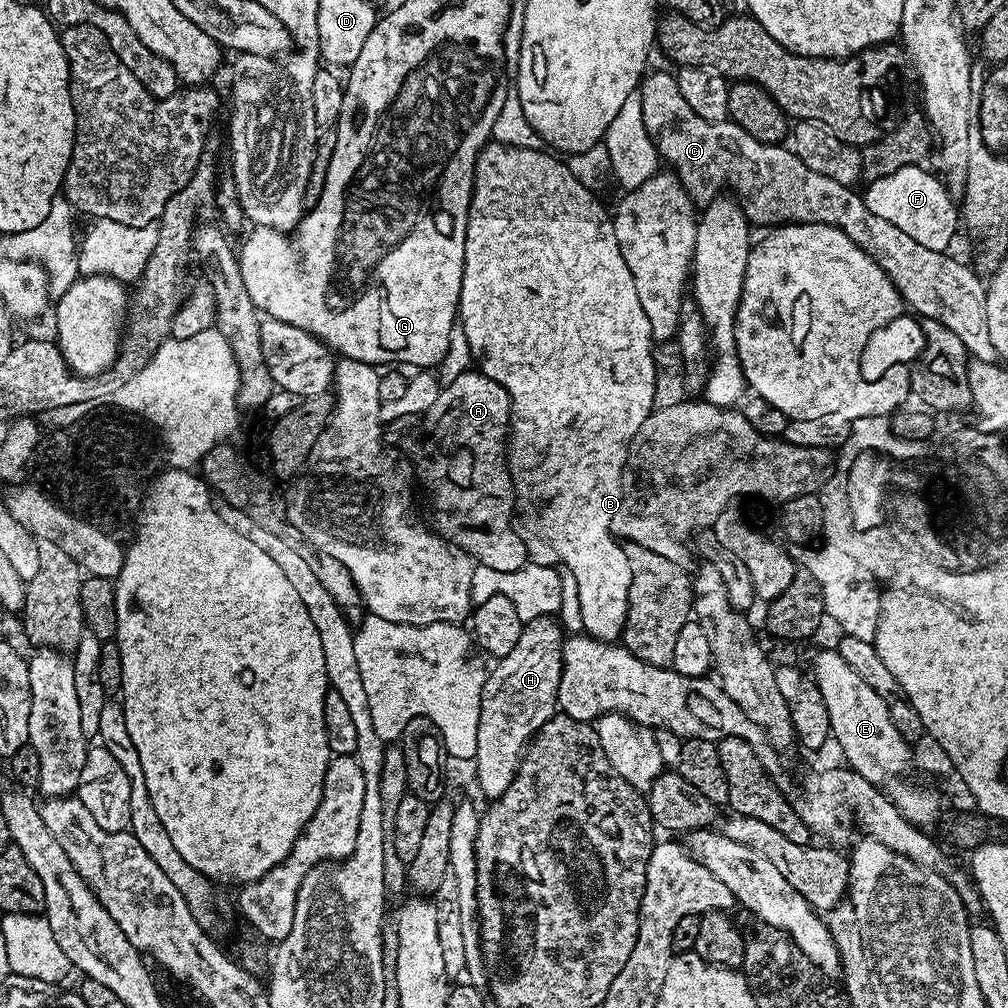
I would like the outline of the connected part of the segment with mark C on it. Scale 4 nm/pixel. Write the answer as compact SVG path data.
M649 71L640 82L638 95L642 102L642 122L646 122L646 130L654 142L659 159L664 160L669 169L675 172L682 182L686 194L692 203L703 206L717 199L724 187L732 188L734 197L749 225L768 224L764 226L779 226L786 223L794 224L825 224L834 226L850 238L864 252L883 268L905 303L914 308L919 317L942 322L961 339L967 347L969 355L976 360L997 361L994 346L990 343L990 334L987 333L986 286L979 273L971 265L960 264L952 254L929 250L921 243L914 241L910 234L903 233L898 226L886 222L884 218L872 214L866 206L864 197L855 187L834 182L834 178L826 178L826 174L817 174L810 170L796 156L791 147L780 144L763 144L752 138L746 130L733 122L712 124L706 118L694 114L686 98L682 98L682 90L678 90L675 75L668 72Z

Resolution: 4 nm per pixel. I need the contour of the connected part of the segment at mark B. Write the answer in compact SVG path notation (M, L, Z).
M489 142L485 144L484 149L480 151L480 156L476 160L476 177L472 183L472 201L468 211L468 221L466 222L466 246L464 247L464 273L462 274L462 290L460 291L460 306L458 309L458 319L462 322L462 327L466 332L466 339L470 344L470 354L475 367L486 374L486 378L494 378L498 386L506 390L506 394L512 399L512 411L515 419L520 420L526 427L532 431L532 440L536 443L536 448L540 451L540 468L544 471L544 500L548 503L548 512L552 515L552 520L556 523L559 539L564 545L563 567L566 567L574 574L575 581L578 582L579 605L582 610L582 622L584 623L584 632L594 637L596 640L605 640L607 642L616 642L621 639L628 613L628 595L630 594L630 582L632 581L632 570L634 567L634 556L628 553L628 548L624 545L624 539L636 528L636 503L638 505L642 500L642 488L636 485L636 472L632 469L632 443L640 436L640 431L649 427L650 421L654 416L654 358L652 350L654 341L650 322L646 318L646 310L642 310L642 302L638 302L638 290L634 290L634 278L630 274L630 266L626 266L626 258L622 258L618 238L614 234L612 225L612 216L596 201L597 193L591 188L582 186L574 174L570 174L567 163L563 159L557 158L551 151L541 150L540 148L516 148L509 144L499 144Z

